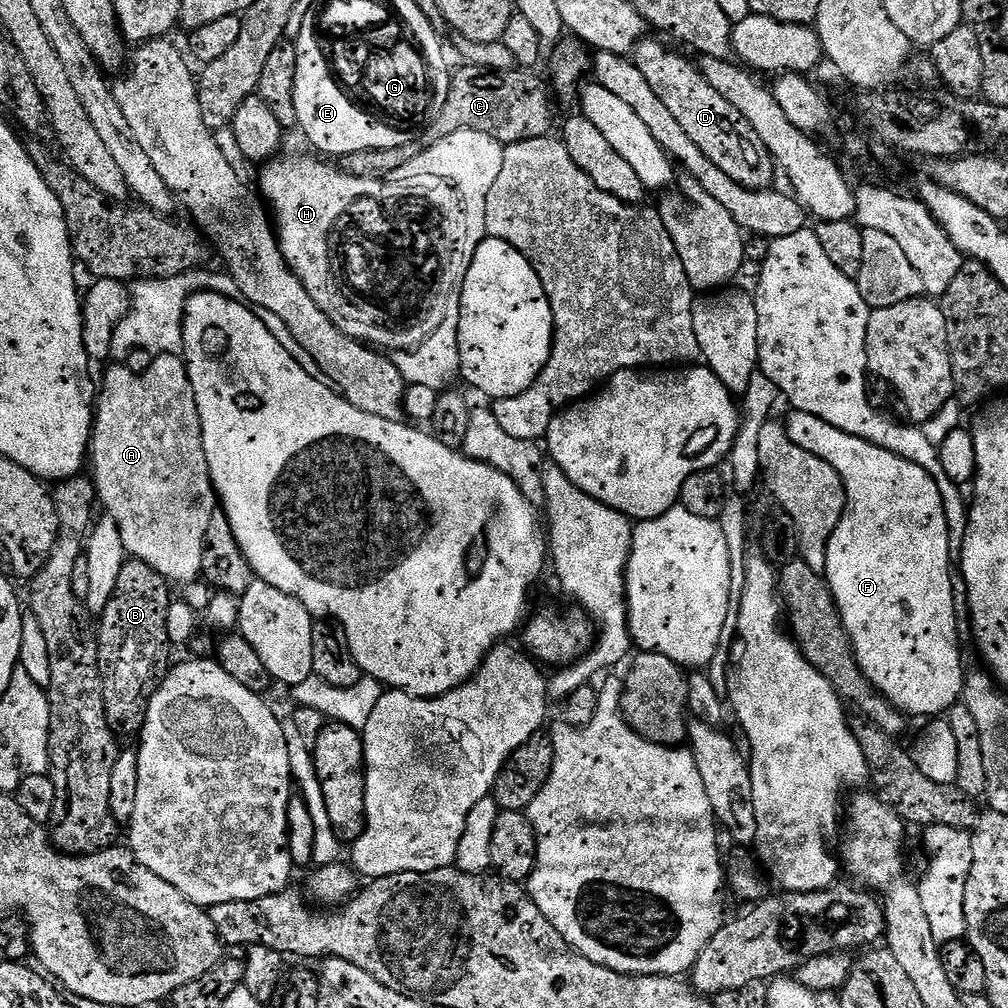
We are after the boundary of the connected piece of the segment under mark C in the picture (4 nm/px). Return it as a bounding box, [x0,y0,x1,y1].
[346,66,553,179]

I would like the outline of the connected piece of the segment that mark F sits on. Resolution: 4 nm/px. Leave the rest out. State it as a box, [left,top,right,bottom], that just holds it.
[786,410,966,718]

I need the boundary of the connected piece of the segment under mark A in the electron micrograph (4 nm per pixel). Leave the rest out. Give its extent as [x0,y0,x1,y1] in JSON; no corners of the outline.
[90,356,218,586]

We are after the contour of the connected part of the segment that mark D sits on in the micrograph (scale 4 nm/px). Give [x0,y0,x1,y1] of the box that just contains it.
[634,38,778,189]

